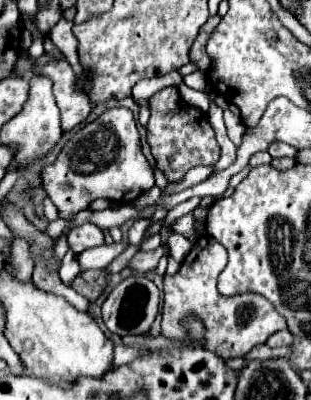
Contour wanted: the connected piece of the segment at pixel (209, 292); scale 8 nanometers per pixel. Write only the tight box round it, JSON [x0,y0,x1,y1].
[161,235,287,359]

